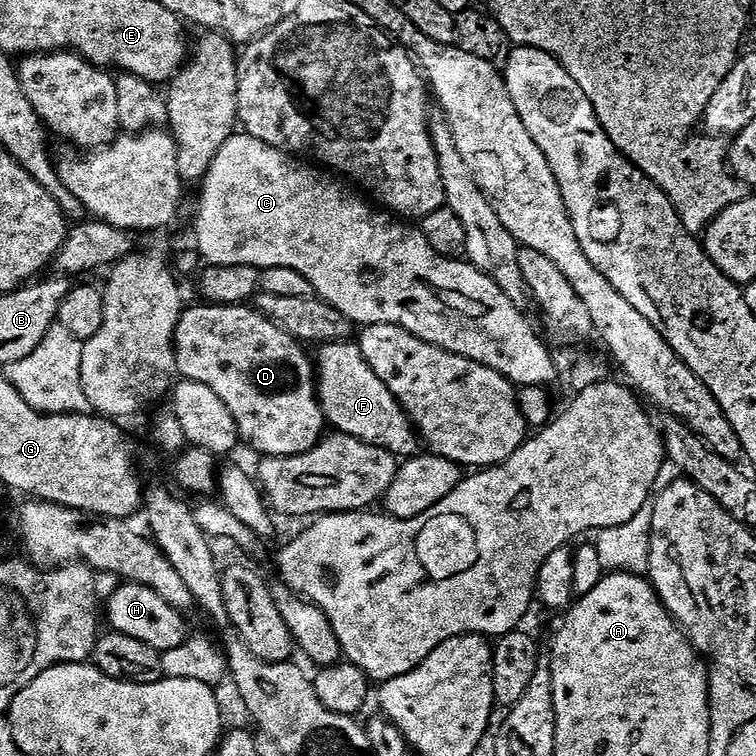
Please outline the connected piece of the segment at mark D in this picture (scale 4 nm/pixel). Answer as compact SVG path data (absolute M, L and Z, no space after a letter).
M195 302L183 309L176 323L172 345L176 370L183 379L202 382L226 402L234 418L237 437L264 456L289 456L310 450L326 432L326 417L316 396L314 360L305 345L262 315L259 308L243 304Z

